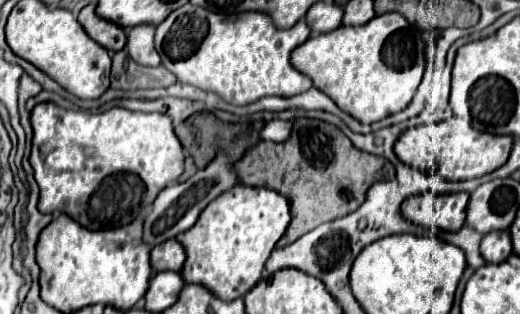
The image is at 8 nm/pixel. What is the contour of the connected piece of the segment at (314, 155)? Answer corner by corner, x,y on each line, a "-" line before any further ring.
296,118
286,142
260,142
246,150
242,160
236,162
236,172
244,184
278,190
290,200
292,222
278,242
278,246
286,246
324,222
356,212
366,200
366,190
384,178
384,166
386,158
354,148
346,134
334,124

